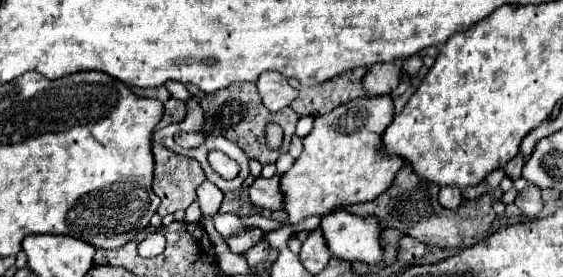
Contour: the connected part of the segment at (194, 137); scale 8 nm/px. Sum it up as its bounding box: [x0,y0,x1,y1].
[175,82,299,164]

